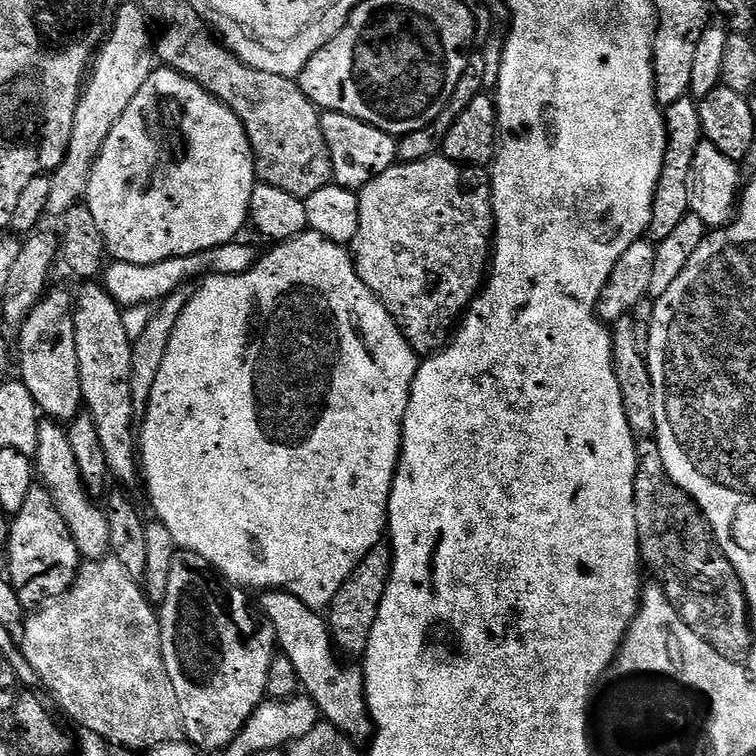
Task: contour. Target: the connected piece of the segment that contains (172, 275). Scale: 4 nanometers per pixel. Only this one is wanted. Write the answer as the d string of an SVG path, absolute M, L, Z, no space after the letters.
M233 242L223 244L217 248L211 248L205 252L199 252L193 256L179 256L162 262L154 262L150 266L138 266L130 262L117 260L109 263L102 273L104 289L115 298L121 306L142 304L145 306L155 305L164 300L174 290L183 287L194 276L233 276L236 272L244 272L252 267L258 259L258 252L255 252L248 244Z

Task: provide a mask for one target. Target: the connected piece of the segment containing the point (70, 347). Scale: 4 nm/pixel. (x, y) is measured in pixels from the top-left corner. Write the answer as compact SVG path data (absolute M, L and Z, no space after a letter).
M56 286L60 288L53 287L51 290L45 291L44 296L37 301L36 305L30 310L27 318L18 325L18 332L20 332L20 341L15 341L14 348L20 351L20 373L18 373L18 379L21 384L26 386L26 390L30 390L30 398L34 398L37 408L40 409L41 413L47 419L57 421L57 422L69 422L75 419L76 416L81 414L82 409L84 408L84 399L82 398L82 382L78 378L78 346L74 342L74 310L76 305L74 303L73 293L70 291L67 292L67 287Z

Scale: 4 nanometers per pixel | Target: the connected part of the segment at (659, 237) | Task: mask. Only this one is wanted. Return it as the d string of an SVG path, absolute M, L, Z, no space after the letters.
M691 95L678 98L678 102L667 105L663 109L664 129L668 132L668 145L662 162L662 174L658 178L658 186L652 203L652 226L650 236L659 242L666 238L666 234L682 222L682 218L690 215L692 189L690 177L694 166L694 154L702 143L704 131L700 125L700 105Z

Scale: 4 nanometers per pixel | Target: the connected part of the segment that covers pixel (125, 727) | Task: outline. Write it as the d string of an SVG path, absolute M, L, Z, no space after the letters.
M110 554L99 559L85 559L81 563L80 569L76 571L76 577L72 582L72 587L67 588L60 596L55 596L47 604L41 604L24 621L24 637L18 641L18 647L24 652L27 662L37 672L37 678L41 685L52 691L51 699L58 705L59 711L65 717L69 716L81 729L93 731L102 738L106 738L112 744L119 744L121 748L135 750L144 748L151 750L162 742L174 742L185 739L184 727L178 714L178 698L174 698L174 685L170 683L170 674L166 674L166 662L162 658L162 638L160 637L160 618L153 601L144 595L143 587L130 574L126 574L126 569L122 567L122 562L118 562Z

